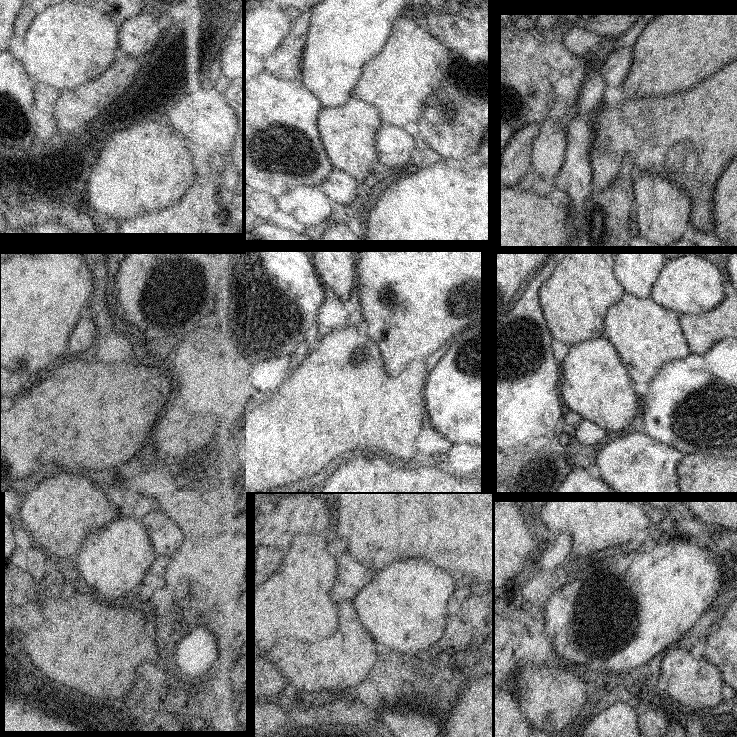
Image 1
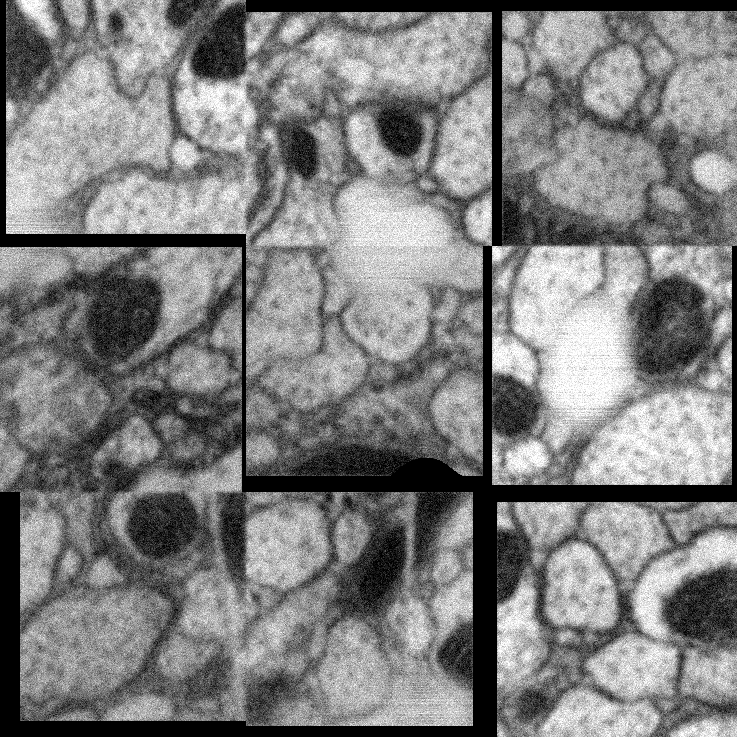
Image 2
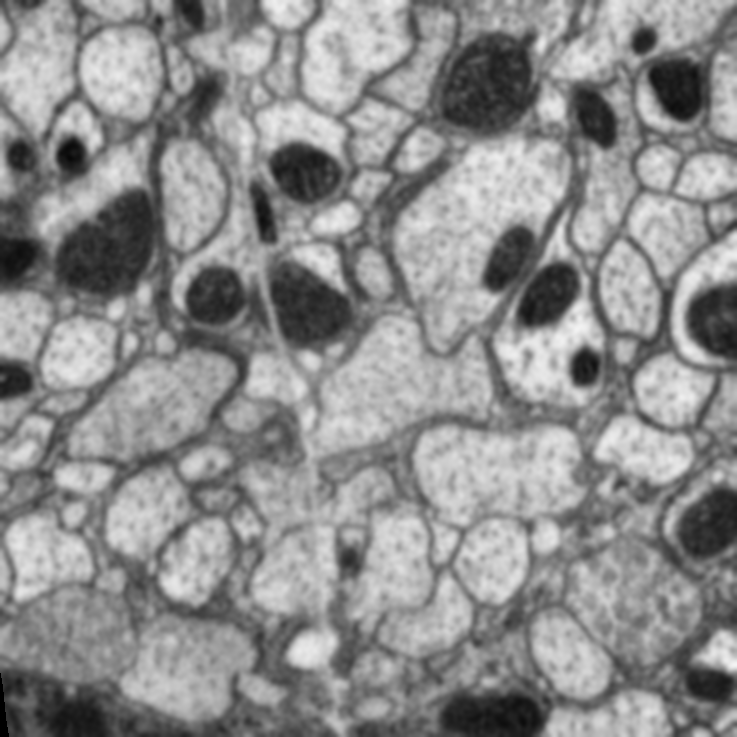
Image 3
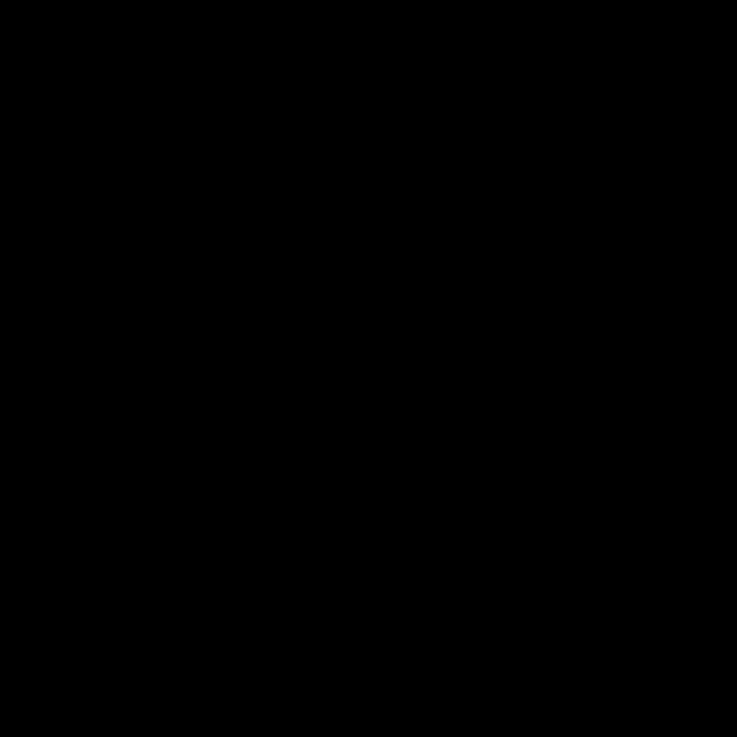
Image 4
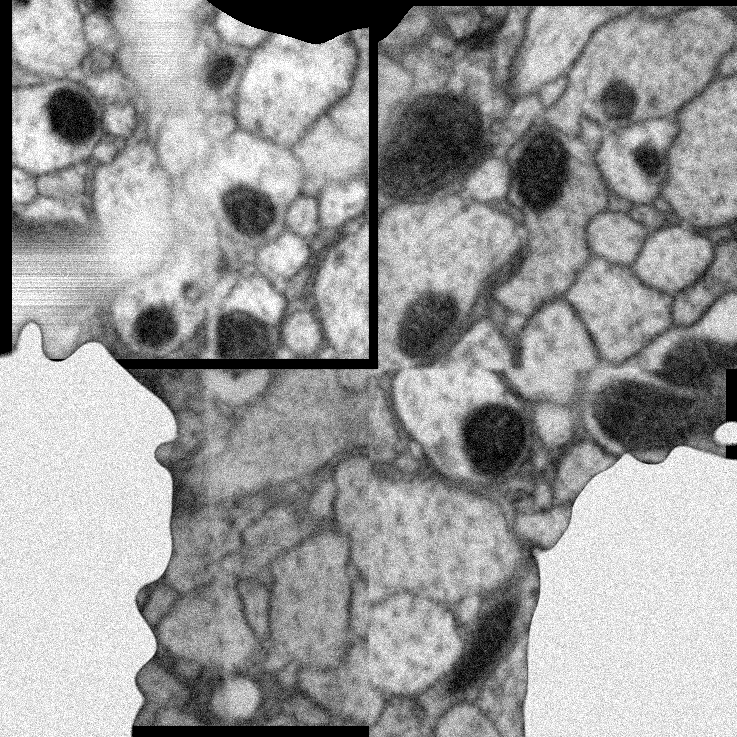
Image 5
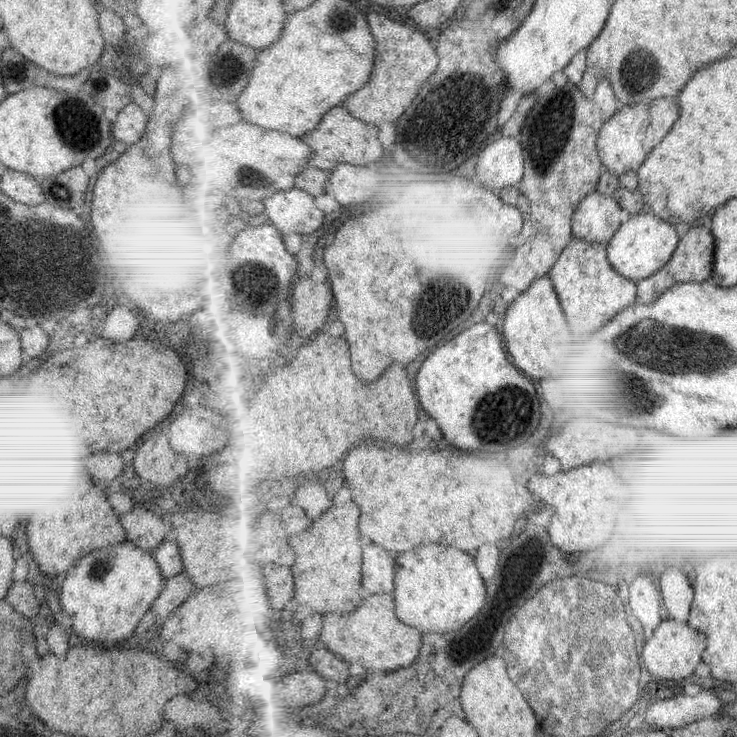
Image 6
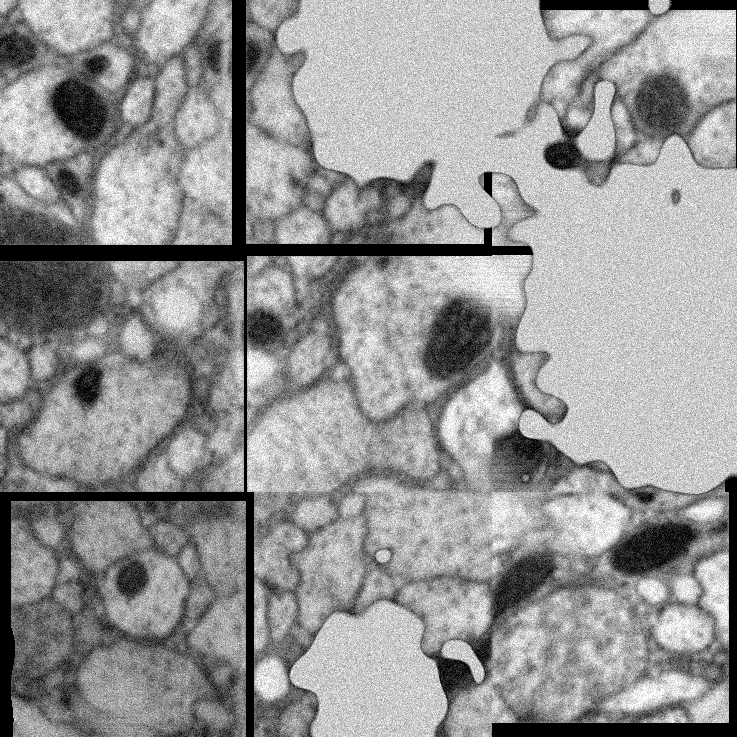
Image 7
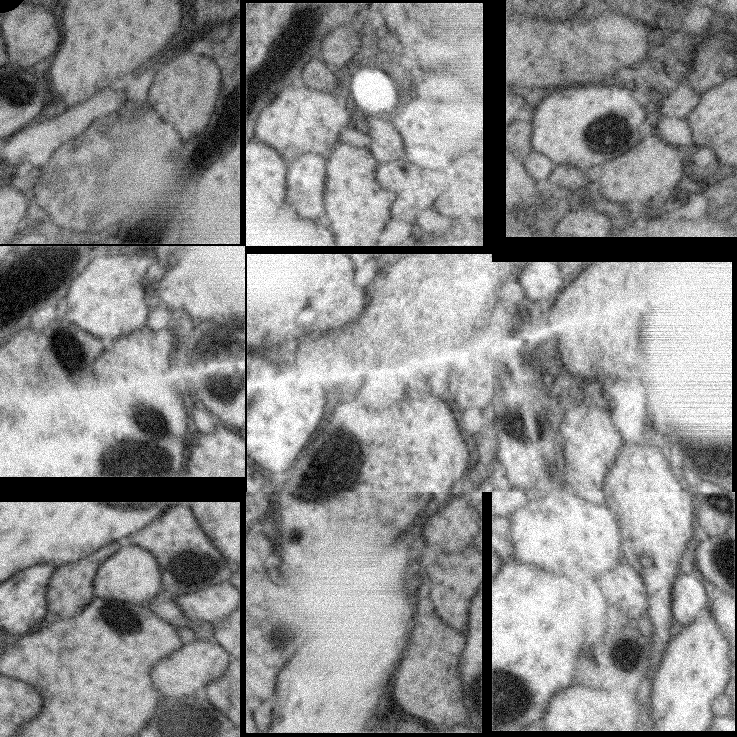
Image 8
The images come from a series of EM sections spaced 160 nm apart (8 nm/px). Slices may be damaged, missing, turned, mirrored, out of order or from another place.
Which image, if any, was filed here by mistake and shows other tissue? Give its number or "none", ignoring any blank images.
none

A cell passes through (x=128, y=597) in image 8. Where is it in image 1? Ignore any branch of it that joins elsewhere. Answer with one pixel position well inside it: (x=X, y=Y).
(x=690, y=285)

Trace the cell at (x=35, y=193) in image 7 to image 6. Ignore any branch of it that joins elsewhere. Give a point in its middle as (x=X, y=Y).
(x=20, y=187)

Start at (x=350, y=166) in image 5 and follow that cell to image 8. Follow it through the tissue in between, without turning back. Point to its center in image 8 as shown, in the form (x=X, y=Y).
(x=449, y=581)

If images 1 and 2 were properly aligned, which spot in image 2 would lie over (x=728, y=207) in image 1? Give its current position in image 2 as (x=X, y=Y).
(x=459, y=154)

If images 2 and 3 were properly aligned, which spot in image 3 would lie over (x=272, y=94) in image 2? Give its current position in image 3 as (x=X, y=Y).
(x=581, y=81)

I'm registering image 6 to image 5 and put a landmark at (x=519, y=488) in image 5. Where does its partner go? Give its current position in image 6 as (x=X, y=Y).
(x=528, y=459)

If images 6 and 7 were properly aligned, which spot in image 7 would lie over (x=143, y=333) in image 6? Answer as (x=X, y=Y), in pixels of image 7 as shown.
(x=156, y=360)

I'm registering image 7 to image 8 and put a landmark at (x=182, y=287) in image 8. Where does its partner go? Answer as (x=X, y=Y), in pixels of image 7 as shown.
(x=518, y=513)

